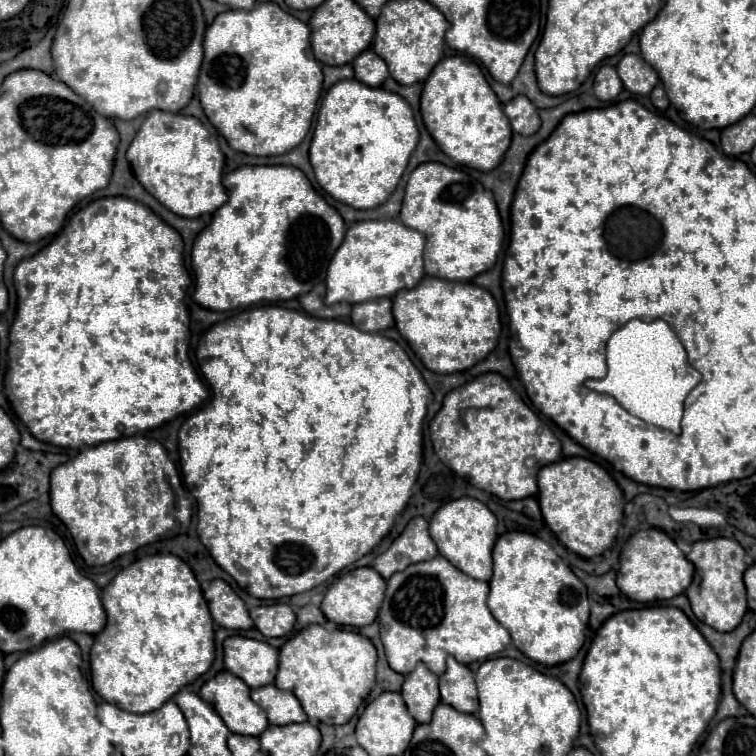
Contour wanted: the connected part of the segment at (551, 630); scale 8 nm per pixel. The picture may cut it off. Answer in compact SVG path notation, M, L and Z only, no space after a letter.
M505 532L497 538L493 548L493 576L489 580L491 592L487 606L503 628L509 630L513 644L533 662L553 666L563 664L577 656L585 642L585 630L589 622L589 600L585 584L571 572L571 568L557 556L557 552L545 540L529 532Z

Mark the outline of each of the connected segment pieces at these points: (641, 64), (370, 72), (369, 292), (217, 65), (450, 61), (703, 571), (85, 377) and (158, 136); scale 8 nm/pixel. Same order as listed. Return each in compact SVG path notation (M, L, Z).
M625 54L617 64L617 74L629 92L641 96L649 94L659 80L657 72L637 54Z
M371 48L363 50L353 60L353 68L355 68L355 78L361 80L363 84L369 84L369 86L381 86L383 80L387 78L385 60L381 60L381 56L377 56Z
M399 220L355 222L327 268L325 304L391 298L401 288L413 288L423 278L423 248L425 238Z
M261 2L257 4L257 8L253 10L227 10L215 16L213 24L207 28L205 32L205 40L203 40L203 48L205 48L205 60L201 66L201 76L197 82L197 94L203 106L205 116L209 118L209 122L219 130L221 136L225 136L225 140L229 142L229 146L233 150L245 152L245 154L253 154L253 156L275 156L275 154L285 154L289 150L293 150L309 132L311 128L311 120L317 108L317 100L321 96L321 86L323 86L323 72L321 72L321 64L315 60L313 52L311 52L311 30L305 22L301 22L299 18L291 16L289 12L281 10L279 4L275 2Z
M459 56L443 58L425 80L421 114L433 140L457 164L487 172L501 162L509 148L513 132L509 128L509 118L503 114L501 102L489 88L481 68L463 62Z
M731 538L701 540L693 544L693 550L687 554L687 560L693 562L697 570L691 586L685 592L691 602L693 614L711 628L717 628L719 632L733 630L747 610L747 598L743 586L743 572L747 568L745 550L737 540Z
M111 196L111 198L101 198L101 200L89 202L85 208L77 210L69 218L65 228L61 230L61 234L55 236L55 240L49 246L45 246L35 256L19 262L19 266L15 268L13 280L15 280L15 288L17 288L17 296L19 296L19 310L17 310L15 322L11 324L11 330L9 330L10 344L7 350L9 362L7 372L5 372L3 390L9 398L15 414L19 416L19 420L29 428L29 432L37 440L49 442L49 444L55 444L61 448L95 446L101 442L109 442L109 440L117 440L117 438L125 438L125 436L135 436L145 430L153 430L153 428L161 426L163 422L193 410L195 406L199 406L203 400L209 398L207 386L201 382L201 378L197 376L197 372L189 360L190 328L187 328L189 314L187 314L187 307L183 299L191 278L183 266L183 238L173 226L165 224L145 204L125 198L125 196Z
M163 110L149 112L127 150L127 160L137 180L143 184L143 188L151 192L165 208L169 208L171 212L179 216L197 218L201 214L211 214L227 200L227 190L221 184L225 156L219 150L217 138L195 116L173 114L173 112L163 112Z

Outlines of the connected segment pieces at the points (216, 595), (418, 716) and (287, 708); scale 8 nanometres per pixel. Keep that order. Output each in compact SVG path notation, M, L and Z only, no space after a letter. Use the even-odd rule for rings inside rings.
M213 580L205 590L205 600L209 604L213 620L219 626L231 630L249 630L253 626L245 602L225 580Z
M417 664L413 672L409 672L405 676L403 682L403 690L401 696L407 704L409 714L419 722L429 722L433 708L439 704L439 686L437 686L439 678L425 666L425 664Z
M275 684L253 688L251 698L267 712L269 724L291 724L307 720L305 710L301 708L293 692L279 690Z

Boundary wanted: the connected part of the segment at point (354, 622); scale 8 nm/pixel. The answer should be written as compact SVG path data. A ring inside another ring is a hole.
M369 566L365 568L355 568L343 576L337 578L335 584L331 584L331 588L327 590L323 602L321 602L321 610L323 614L339 624L339 626L367 626L377 618L379 606L383 602L383 594L385 594L385 580L381 578L381 574Z

